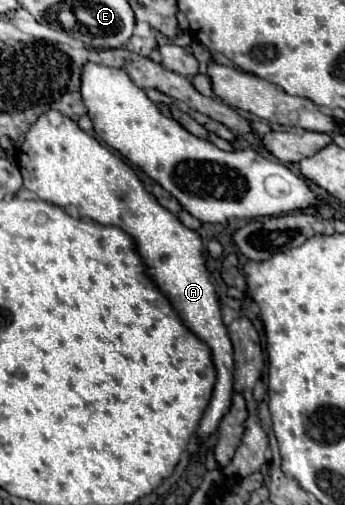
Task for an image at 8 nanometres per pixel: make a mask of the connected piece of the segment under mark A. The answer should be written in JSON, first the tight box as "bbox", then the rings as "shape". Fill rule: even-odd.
{"bbox":[17,112,233,442],"shape":[[[45,112],[27,132],[25,142],[17,154],[17,164],[23,176],[23,188],[27,188],[29,192],[35,192],[41,200],[53,202],[61,208],[65,206],[75,206],[79,210],[79,216],[91,218],[99,224],[105,226],[117,226],[121,230],[125,230],[129,236],[133,236],[139,254],[145,258],[147,262],[147,272],[149,276],[155,280],[155,284],[171,298],[175,310],[179,312],[181,320],[185,322],[185,326],[189,330],[193,330],[203,342],[207,342],[207,346],[213,352],[213,362],[215,362],[215,370],[217,370],[217,382],[213,388],[213,396],[211,402],[203,414],[203,420],[199,424],[199,430],[195,432],[197,442],[209,438],[217,428],[221,418],[229,412],[231,408],[231,398],[233,398],[233,346],[227,334],[227,328],[221,320],[221,308],[219,308],[219,300],[217,300],[217,290],[215,290],[215,282],[211,280],[211,274],[207,270],[205,258],[203,258],[203,242],[201,236],[183,226],[179,222],[179,218],[175,214],[171,214],[167,208],[163,208],[157,198],[143,186],[143,182],[139,180],[139,176],[135,174],[135,170],[119,156],[115,156],[113,152],[109,152],[105,146],[101,146],[89,132],[83,132],[75,120],[71,120],[69,116],[63,116],[61,112]]]}

